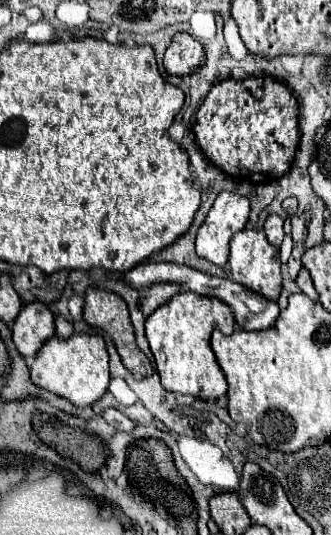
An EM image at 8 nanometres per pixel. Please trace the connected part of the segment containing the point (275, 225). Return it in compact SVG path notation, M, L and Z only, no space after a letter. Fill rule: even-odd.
M270 215L266 219L266 223L264 223L264 233L266 233L270 245L274 245L274 247L280 247L282 241L284 241L284 235L286 233L284 233L282 225L284 225L284 221L278 215Z

